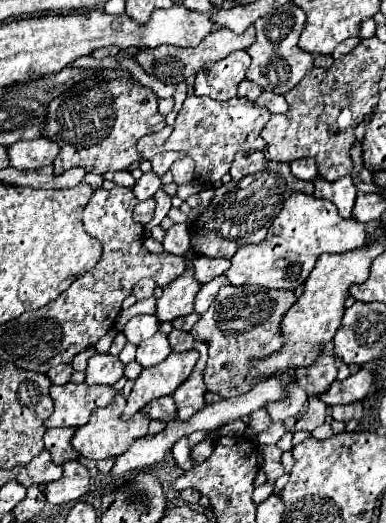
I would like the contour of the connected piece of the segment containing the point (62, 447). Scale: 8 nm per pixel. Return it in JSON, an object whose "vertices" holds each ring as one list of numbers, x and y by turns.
{"vertices":[[51,428,45,432,45,448,51,452,51,458,55,464,63,464,67,460,77,460,79,454,71,446,71,438,75,434,75,428]]}

